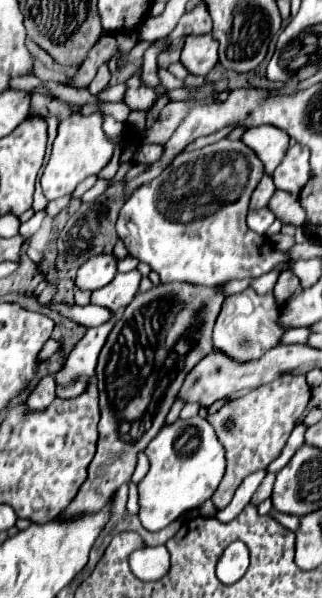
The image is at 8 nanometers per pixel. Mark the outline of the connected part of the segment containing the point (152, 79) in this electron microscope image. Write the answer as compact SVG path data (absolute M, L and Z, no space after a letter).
M167 38L159 39L153 42L144 53L144 62L141 72L141 80L147 85L160 85L160 79L157 74L157 57L158 55L169 46Z

